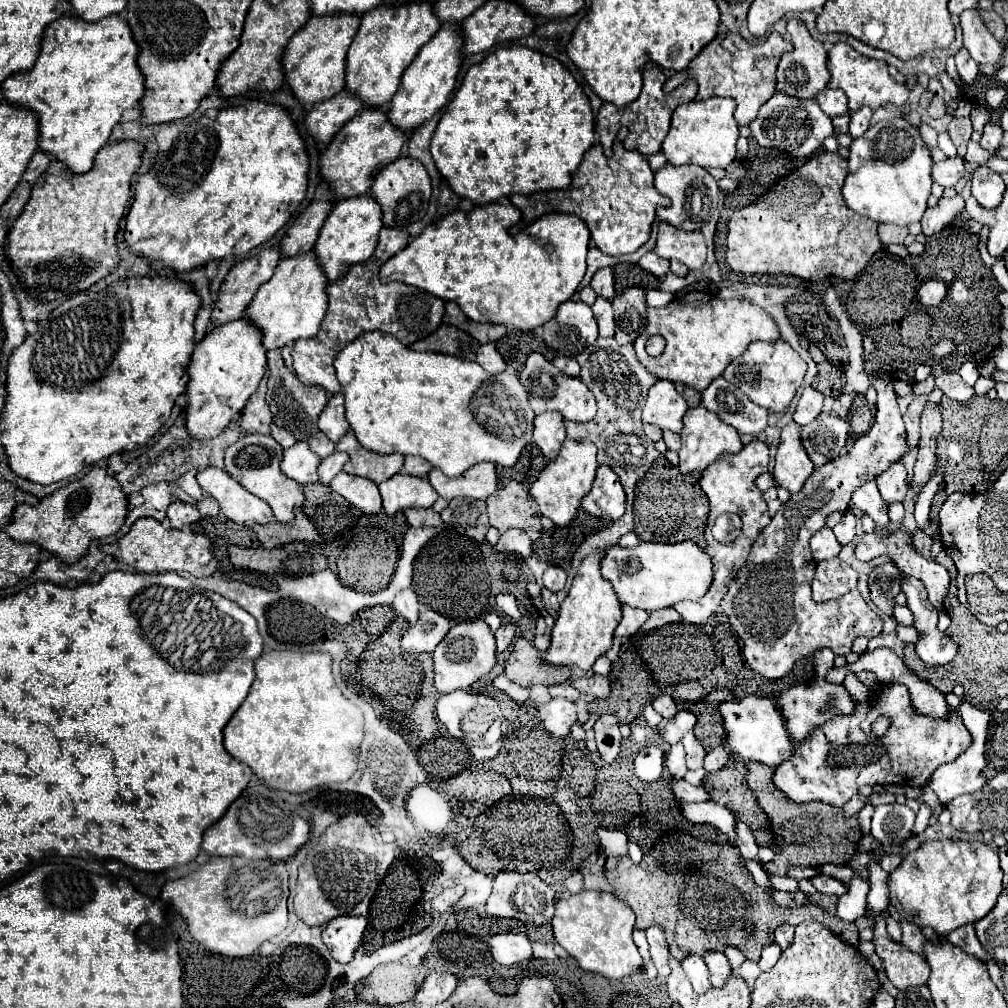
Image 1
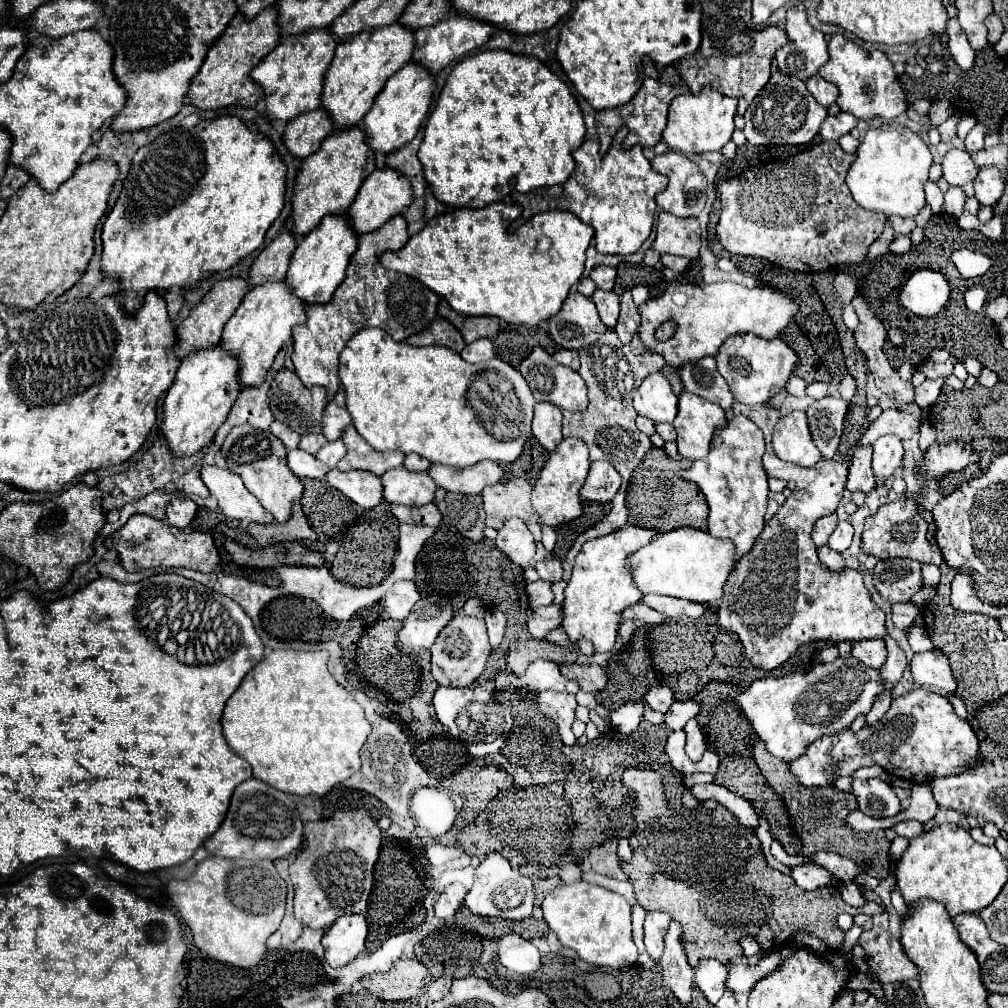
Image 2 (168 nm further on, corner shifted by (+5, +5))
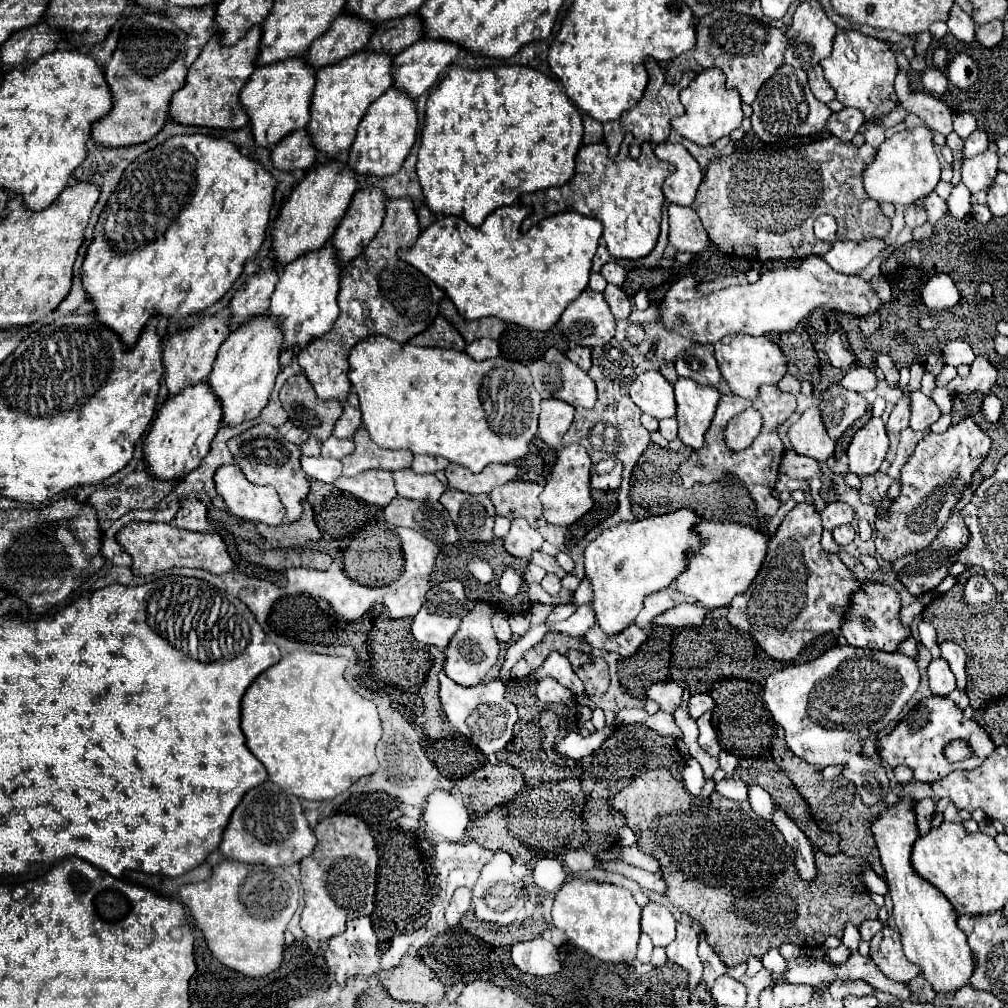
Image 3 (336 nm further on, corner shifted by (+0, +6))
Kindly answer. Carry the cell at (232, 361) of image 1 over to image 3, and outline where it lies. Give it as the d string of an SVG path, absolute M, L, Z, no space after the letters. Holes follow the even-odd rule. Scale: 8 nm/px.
M207 380L185 386L185 390L181 390L177 396L169 396L159 408L157 418L145 438L145 460L151 474L161 476L161 480L181 480L185 474L195 470L207 456L211 442L221 428L221 420L223 406Z

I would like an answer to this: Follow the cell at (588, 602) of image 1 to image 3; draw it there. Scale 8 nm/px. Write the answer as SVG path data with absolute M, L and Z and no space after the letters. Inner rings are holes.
M677 510L663 516L653 516L635 522L621 522L603 530L585 548L585 578L593 588L595 624L615 636L635 622L647 594L667 588L681 570L685 570L685 552L699 546L699 538L691 528L701 522L693 510Z

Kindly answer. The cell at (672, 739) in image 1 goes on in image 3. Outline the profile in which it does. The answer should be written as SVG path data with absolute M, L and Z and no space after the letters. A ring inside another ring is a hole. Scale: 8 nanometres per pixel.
M695 694L695 696L691 696L691 700L689 700L687 712L689 712L689 716L691 716L693 720L697 720L701 714L705 714L707 710L713 710L713 708L715 708L715 702L713 702L711 696L707 696L707 694Z

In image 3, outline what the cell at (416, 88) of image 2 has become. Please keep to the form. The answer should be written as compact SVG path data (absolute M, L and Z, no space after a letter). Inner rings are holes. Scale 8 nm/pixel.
M391 86L381 98L377 98L377 102L369 106L367 114L363 116L357 128L357 138L349 150L349 166L357 174L373 176L389 176L399 172L417 140L417 128L417 102L407 92L401 92L401 88Z

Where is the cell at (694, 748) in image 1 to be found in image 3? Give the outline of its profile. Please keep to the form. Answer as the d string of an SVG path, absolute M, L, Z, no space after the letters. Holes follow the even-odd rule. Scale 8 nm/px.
M705 712L703 716L697 718L697 726L699 726L699 746L709 754L709 756L717 756L721 752L721 746L717 742L717 734L711 726L711 712Z

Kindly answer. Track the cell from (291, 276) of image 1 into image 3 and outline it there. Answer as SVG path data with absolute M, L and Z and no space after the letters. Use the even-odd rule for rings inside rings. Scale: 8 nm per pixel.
M269 314L245 320L221 344L207 382L223 404L223 424L239 424L259 416L259 410L267 404L273 392L273 384L279 372L281 344L281 318L271 318Z

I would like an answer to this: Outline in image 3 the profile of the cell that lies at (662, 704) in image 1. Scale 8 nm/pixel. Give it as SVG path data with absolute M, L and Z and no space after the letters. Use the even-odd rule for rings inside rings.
M657 682L647 690L647 698L655 700L663 712L673 714L681 704L683 688L675 682Z

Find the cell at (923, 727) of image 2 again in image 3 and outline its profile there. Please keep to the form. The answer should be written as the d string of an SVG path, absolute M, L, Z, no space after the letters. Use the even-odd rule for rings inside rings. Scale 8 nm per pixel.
M931 696L931 698L921 700L903 720L899 720L899 724L891 730L891 734L877 740L877 754L881 756L881 760L885 764L889 764L889 766L905 764L915 772L915 780L929 782L929 784L957 768L961 768L961 770L977 768L993 750L995 750L995 746L989 740L989 734L977 722L967 720L963 716L963 710L953 700L941 698L941 696ZM955 738L969 742L969 746L973 750L971 760L951 764L943 758L943 746Z

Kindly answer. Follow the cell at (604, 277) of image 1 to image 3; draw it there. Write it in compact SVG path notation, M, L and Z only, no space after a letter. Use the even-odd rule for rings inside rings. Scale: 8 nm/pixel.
M609 262L601 268L601 274L603 278L609 282L609 284L615 284L615 286L621 286L623 280L625 280L625 268L619 266L617 262Z

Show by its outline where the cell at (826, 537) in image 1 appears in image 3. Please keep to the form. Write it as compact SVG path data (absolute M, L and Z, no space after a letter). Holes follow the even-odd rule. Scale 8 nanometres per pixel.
M839 500L837 502L831 502L823 514L821 514L821 520L823 520L823 530L833 530L837 526L843 526L843 524L851 524L855 518L855 512L851 506L847 504L841 504Z

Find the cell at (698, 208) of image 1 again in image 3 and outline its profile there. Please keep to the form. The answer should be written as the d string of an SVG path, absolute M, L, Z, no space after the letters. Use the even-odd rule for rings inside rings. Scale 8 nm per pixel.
M669 142L655 146L655 156L675 166L675 172L663 184L663 194L667 202L679 206L691 206L703 180L703 172L697 160L681 144L669 144Z

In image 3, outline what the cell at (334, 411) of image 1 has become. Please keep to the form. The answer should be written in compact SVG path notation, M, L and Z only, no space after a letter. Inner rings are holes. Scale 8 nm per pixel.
M349 394L349 398L343 402L343 414L335 422L333 436L335 438L351 438L355 430L361 424L361 412L359 412L359 400L357 394Z

